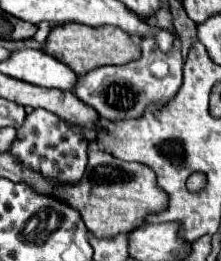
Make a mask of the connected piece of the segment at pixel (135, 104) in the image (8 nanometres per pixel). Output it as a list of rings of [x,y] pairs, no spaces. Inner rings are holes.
[[[146,37],[146,39],[142,39],[140,47],[142,47],[142,57],[138,61],[130,61],[126,65],[116,65],[116,67],[98,67],[98,69],[88,71],[86,75],[78,75],[74,95],[82,103],[96,109],[100,117],[110,119],[110,121],[142,117],[144,109],[150,103],[170,101],[182,85],[182,65],[184,65],[182,53],[180,53],[182,45],[176,45],[176,49],[170,49],[168,53],[160,53],[160,49],[156,49],[156,41],[152,41],[152,37]],[[156,59],[162,59],[168,63],[168,75],[166,77],[154,77],[152,75],[150,65]]]

